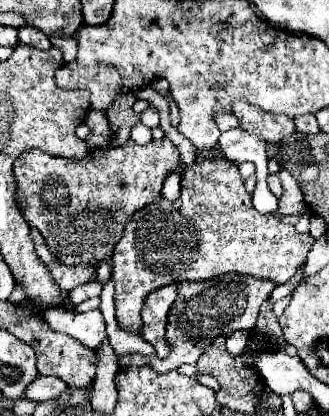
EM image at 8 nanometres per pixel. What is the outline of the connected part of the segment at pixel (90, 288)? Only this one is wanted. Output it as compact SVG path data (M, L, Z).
M84 283L82 287L76 287L76 289L72 289L70 293L82 293L82 301L86 301L86 299L90 299L90 297L100 295L100 291L102 291L102 285L100 285L100 283Z

